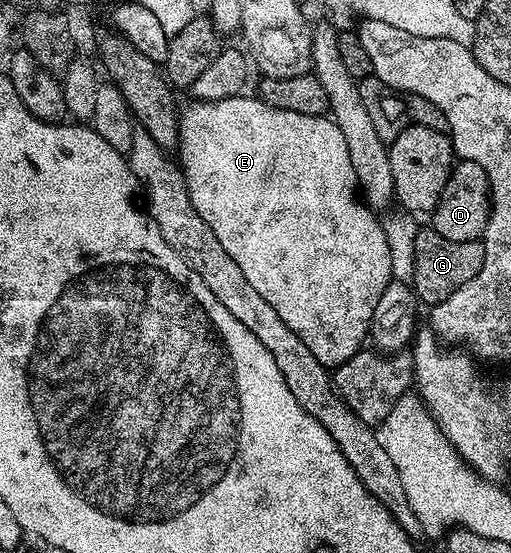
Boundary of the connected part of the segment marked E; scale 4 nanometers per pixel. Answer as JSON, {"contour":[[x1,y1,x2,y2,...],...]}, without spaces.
{"contour":[[237,96,226,100,214,100,213,102,193,101,193,106,183,107,180,114,180,140,178,151,180,159,178,165,184,172,186,188,190,192,190,200,194,208,198,208,198,216,210,224,210,232,218,236,218,244,230,252,230,260,242,268,242,276,250,280,251,286,262,295,262,300,286,320,290,332,294,332,318,356,318,360,324,366,335,368,350,360,365,345,372,328,372,317,378,300,382,300,382,292,394,280,390,266,390,245,387,243,385,223,376,218,377,215,368,207,358,193,356,177,354,176,354,164,350,164,350,151,346,148,346,140,338,124,328,116,306,116,302,112,286,112,280,108,274,108,270,104,261,101,258,96,244,98]]}

